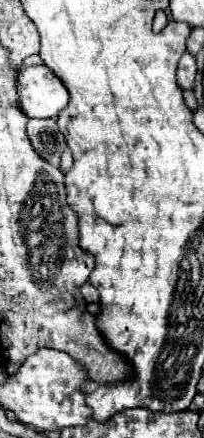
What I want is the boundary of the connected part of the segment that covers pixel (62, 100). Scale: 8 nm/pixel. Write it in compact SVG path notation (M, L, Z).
M46 65L22 67L18 77L18 97L20 107L28 117L58 117L58 113L68 105L68 89Z

